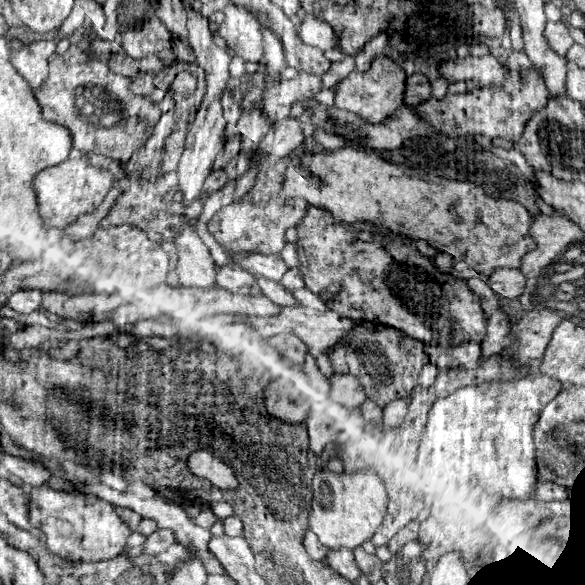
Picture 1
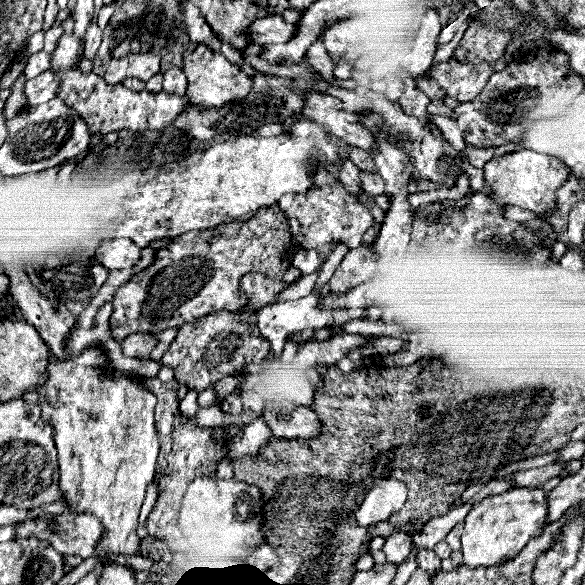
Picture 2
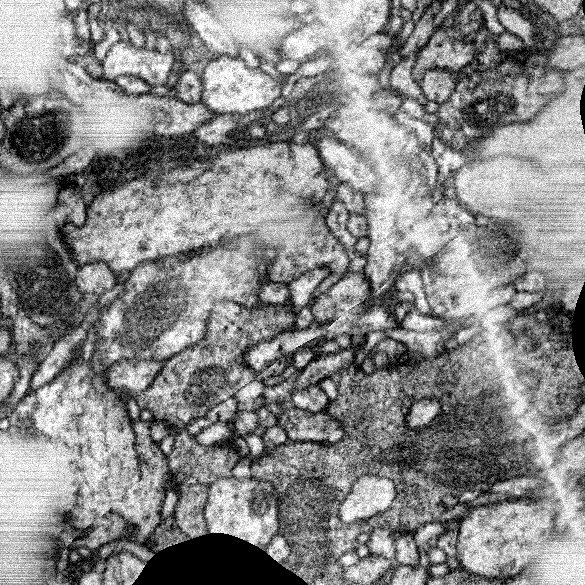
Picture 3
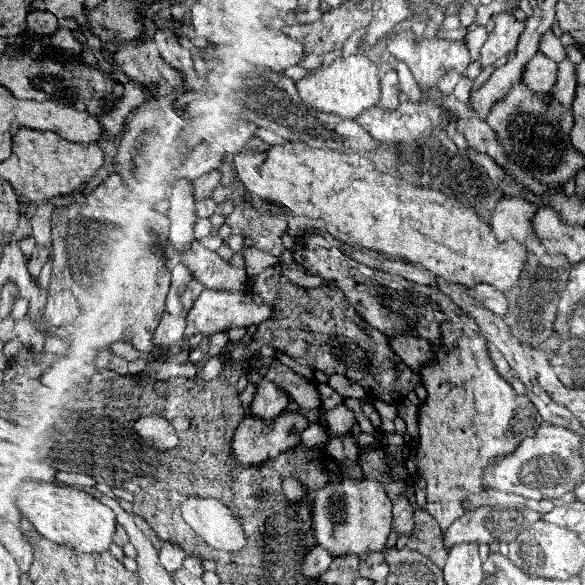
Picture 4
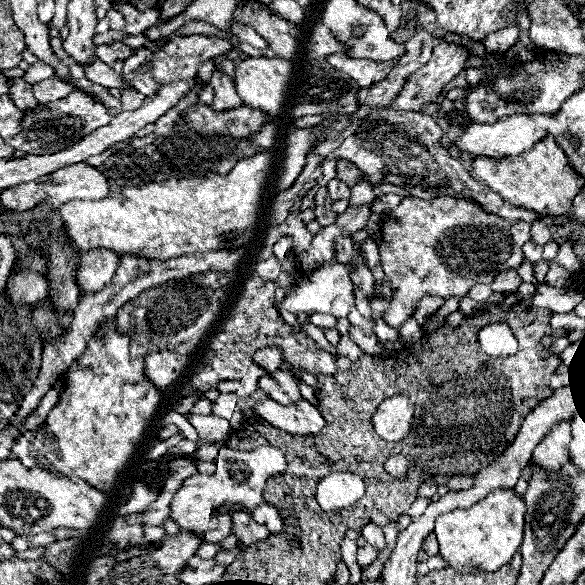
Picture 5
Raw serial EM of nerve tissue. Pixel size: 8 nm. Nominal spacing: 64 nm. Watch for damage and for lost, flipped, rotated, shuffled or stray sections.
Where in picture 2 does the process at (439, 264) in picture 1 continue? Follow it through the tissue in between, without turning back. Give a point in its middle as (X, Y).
(92, 329)

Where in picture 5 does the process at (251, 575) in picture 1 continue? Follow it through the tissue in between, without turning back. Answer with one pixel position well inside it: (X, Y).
(365, 556)

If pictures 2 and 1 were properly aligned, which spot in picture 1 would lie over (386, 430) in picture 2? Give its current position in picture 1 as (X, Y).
(195, 402)

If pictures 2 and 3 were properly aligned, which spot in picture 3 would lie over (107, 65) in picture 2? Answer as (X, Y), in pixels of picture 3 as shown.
(100, 62)

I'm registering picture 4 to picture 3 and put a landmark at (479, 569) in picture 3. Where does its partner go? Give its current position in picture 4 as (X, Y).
(95, 548)

